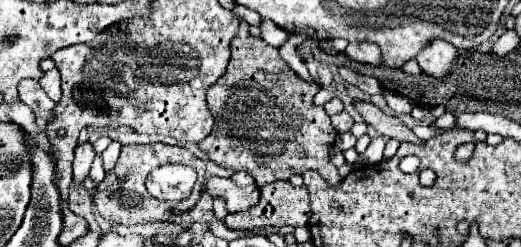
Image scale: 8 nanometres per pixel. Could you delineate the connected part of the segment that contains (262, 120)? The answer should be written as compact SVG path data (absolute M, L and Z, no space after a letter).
M246 22L238 26L230 48L232 56L224 76L208 88L208 106L216 122L212 134L200 142L200 148L208 154L212 162L224 168L244 170L252 174L256 186L260 188L270 182L288 180L292 174L302 174L304 170L316 170L328 184L338 186L342 178L338 176L336 166L330 162L330 148L336 140L336 130L332 128L326 110L312 102L320 86L316 82L302 80L280 56L278 48L266 44L262 38L250 36Z

